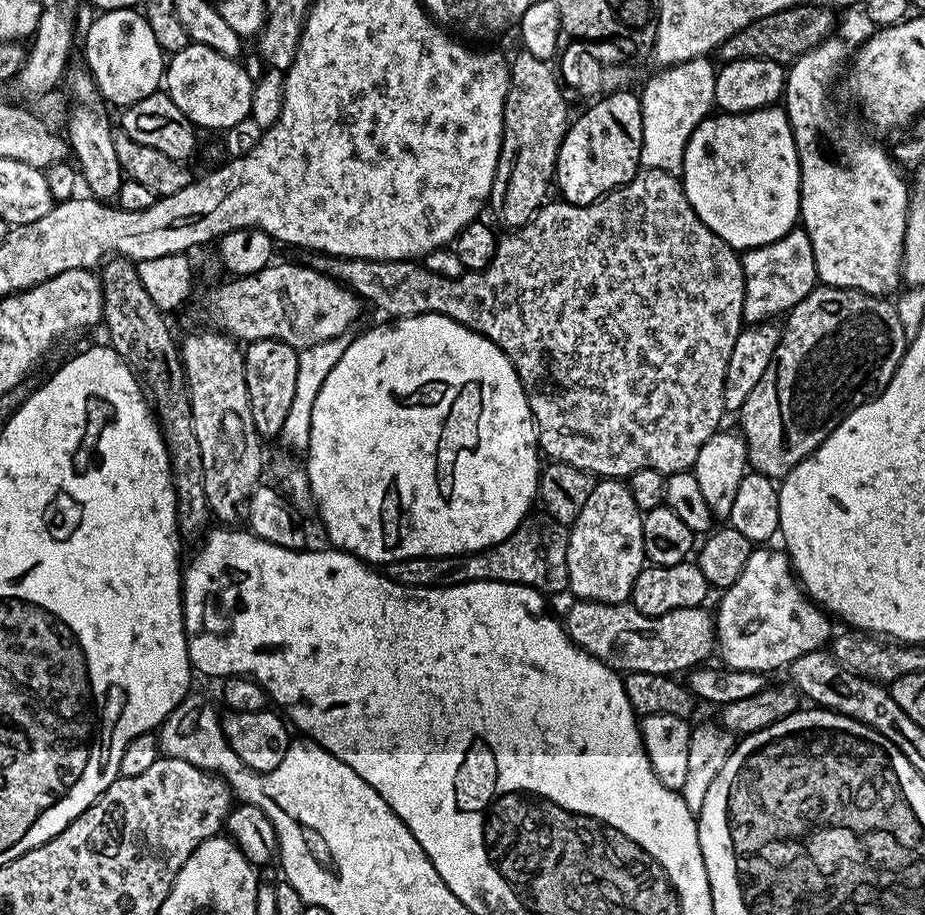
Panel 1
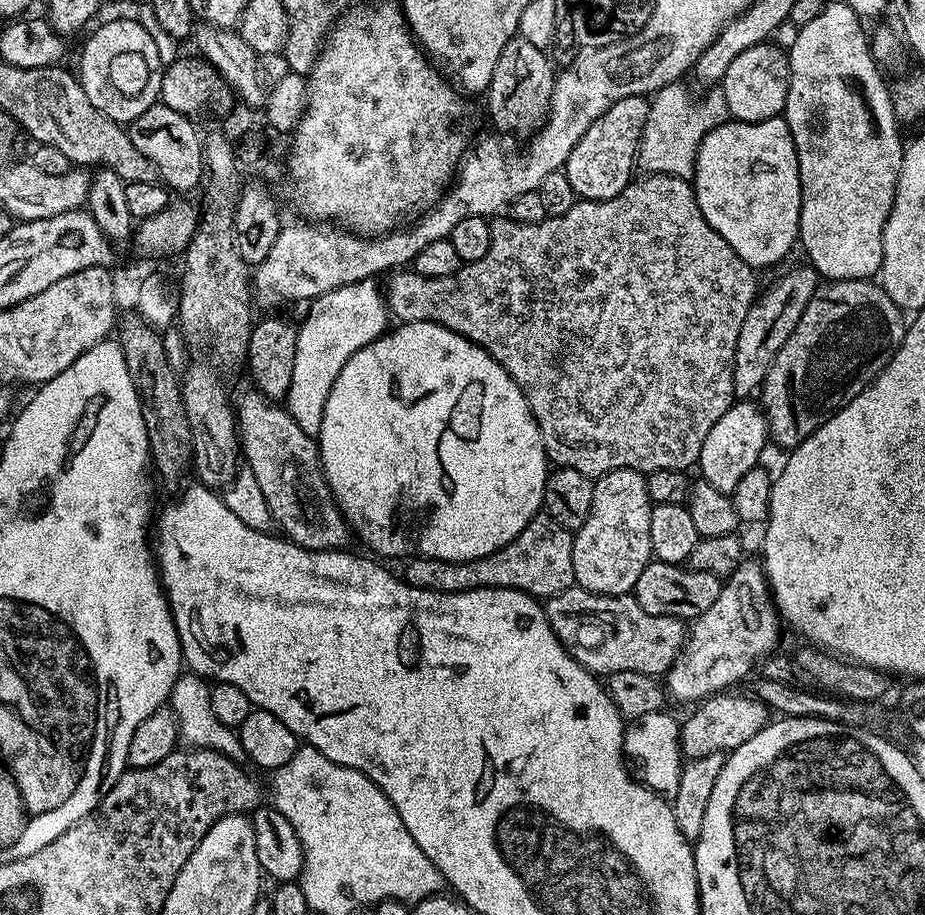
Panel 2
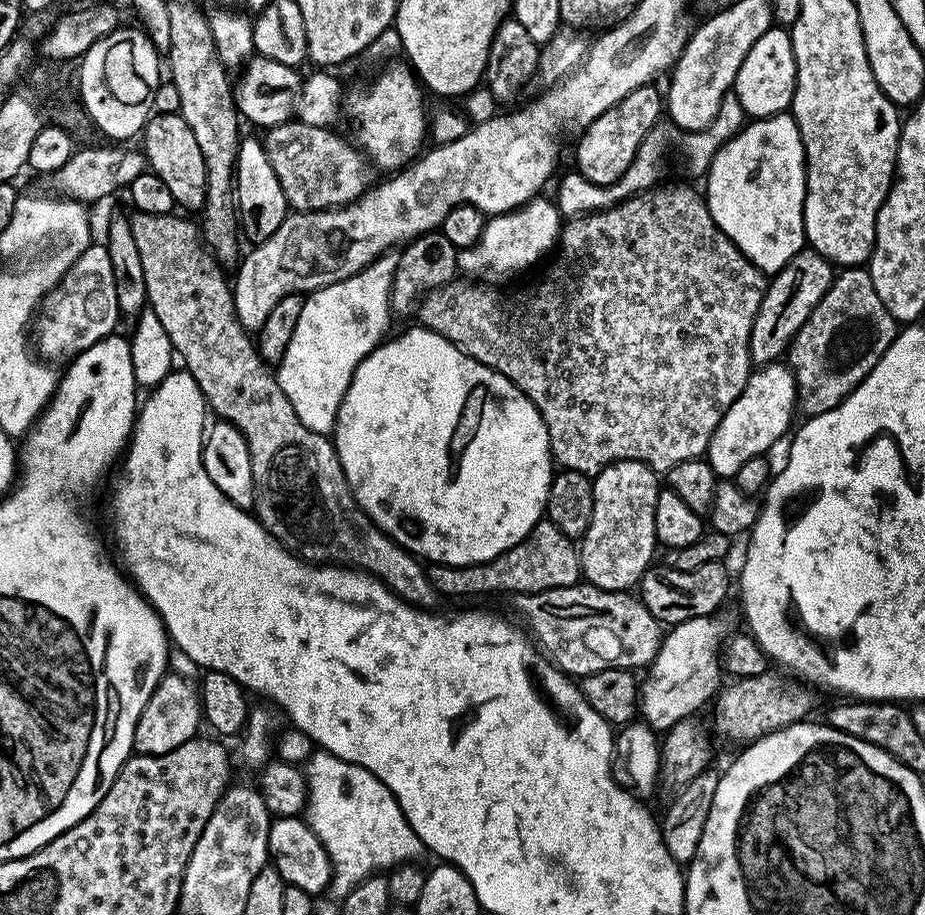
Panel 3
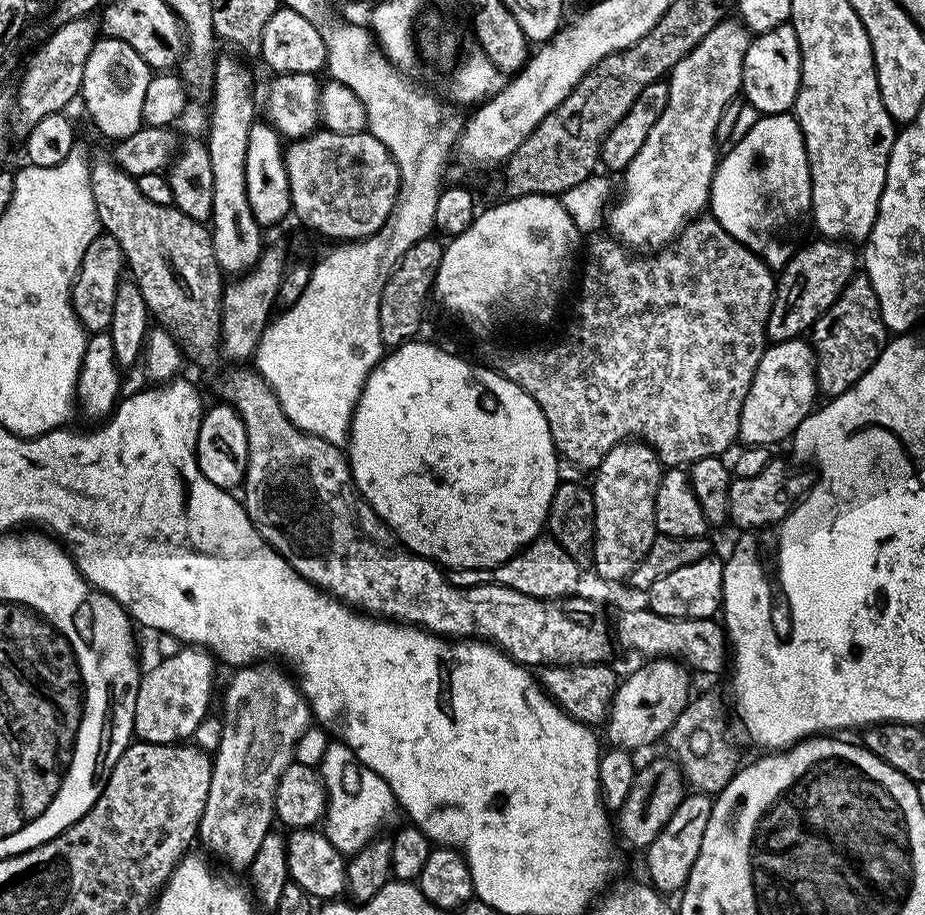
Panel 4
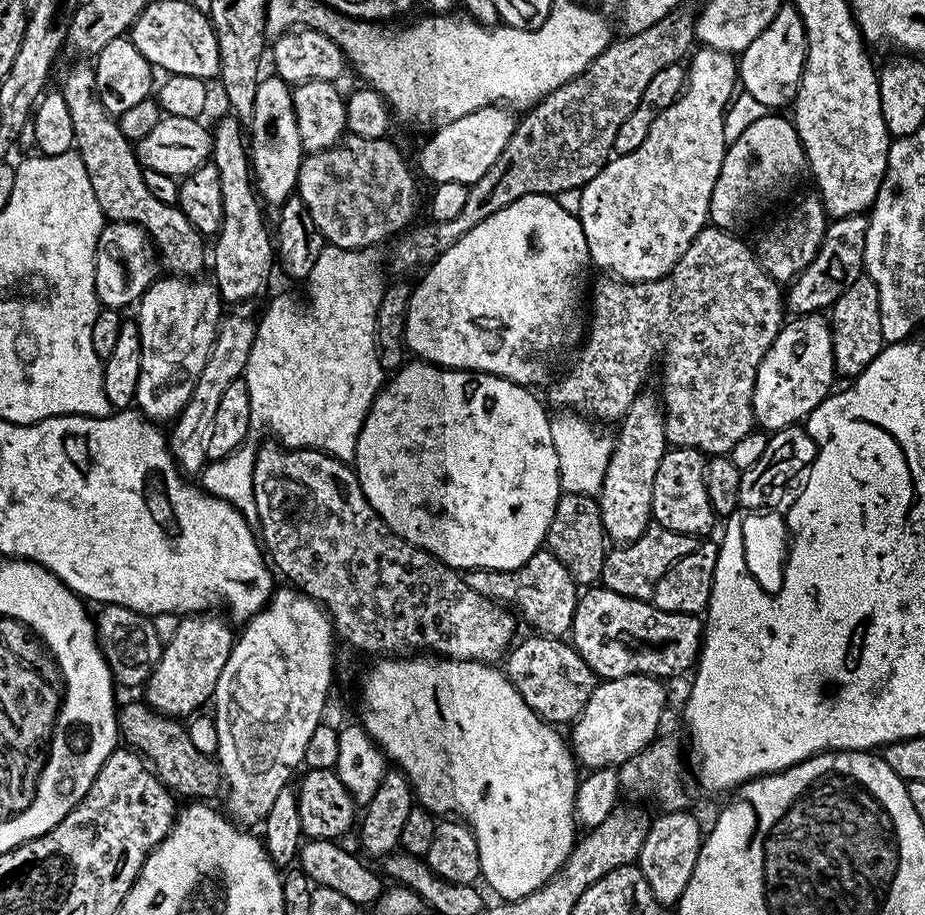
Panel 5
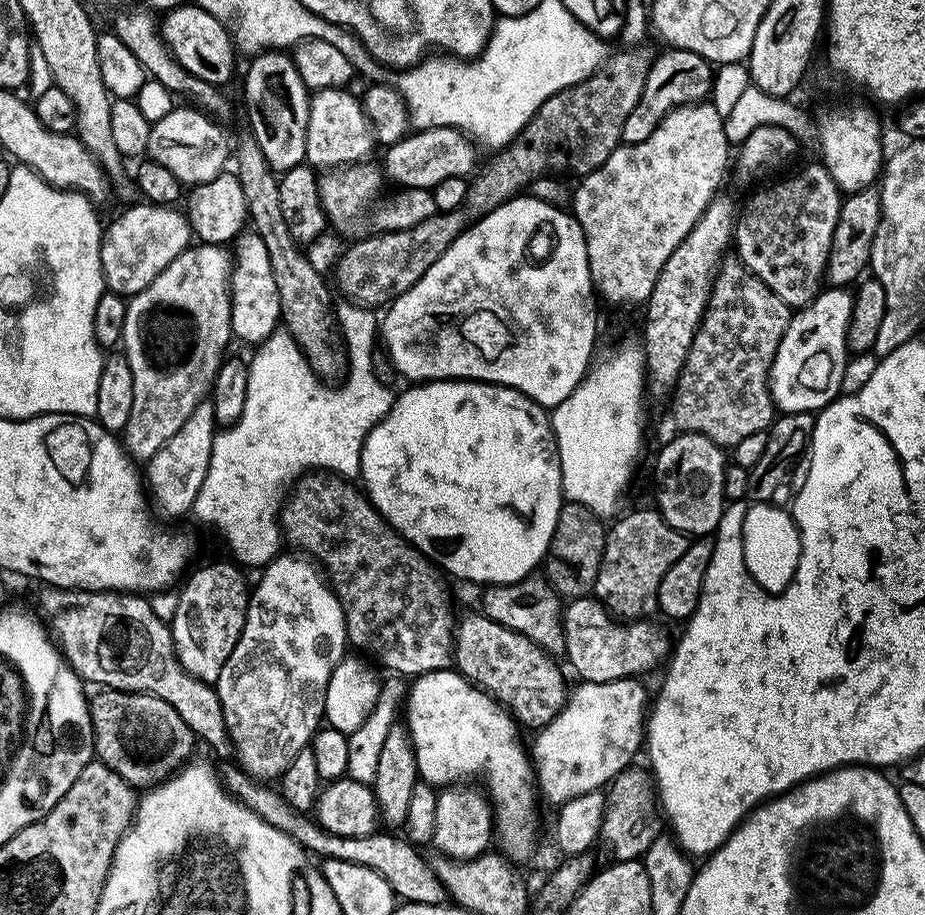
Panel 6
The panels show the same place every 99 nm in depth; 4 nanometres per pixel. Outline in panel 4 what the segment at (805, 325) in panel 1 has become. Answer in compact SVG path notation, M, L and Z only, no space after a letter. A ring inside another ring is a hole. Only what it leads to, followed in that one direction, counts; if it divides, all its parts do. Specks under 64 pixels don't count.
M866 274L853 276L838 299L817 318L810 329L810 343L816 366L816 386L825 397L840 396L874 366L874 362L888 345L890 333L882 322L874 286Z

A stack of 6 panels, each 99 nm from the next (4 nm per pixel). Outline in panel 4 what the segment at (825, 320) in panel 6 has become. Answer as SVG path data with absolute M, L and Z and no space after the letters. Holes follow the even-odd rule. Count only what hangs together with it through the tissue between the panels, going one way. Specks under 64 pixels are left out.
M804 338L769 343L758 362L758 370L754 370L754 378L744 399L739 439L744 440L745 445L765 446L773 446L779 440L787 441L813 411L816 396L816 366L811 343Z

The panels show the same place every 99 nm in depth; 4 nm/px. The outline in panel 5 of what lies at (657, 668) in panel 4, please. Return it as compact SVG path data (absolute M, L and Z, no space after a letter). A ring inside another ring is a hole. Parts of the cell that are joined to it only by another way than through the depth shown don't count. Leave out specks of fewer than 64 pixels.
M630 674L626 678L600 680L594 694L590 694L590 702L586 702L586 710L571 725L570 747L573 756L585 769L611 768L624 764L630 758L640 755L642 749L657 739L661 731L660 719L664 716L664 703L668 700L668 692L664 689L665 681L655 676Z

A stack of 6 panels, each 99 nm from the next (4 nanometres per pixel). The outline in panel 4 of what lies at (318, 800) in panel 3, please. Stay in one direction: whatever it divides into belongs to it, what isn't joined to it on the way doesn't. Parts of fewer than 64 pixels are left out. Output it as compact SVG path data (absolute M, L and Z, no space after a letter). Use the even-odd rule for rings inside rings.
M339 742L329 743L319 773L328 791L328 810L322 821L322 831L337 850L351 854L381 835L380 827L394 809L392 791L386 781L370 766L366 766L356 752Z

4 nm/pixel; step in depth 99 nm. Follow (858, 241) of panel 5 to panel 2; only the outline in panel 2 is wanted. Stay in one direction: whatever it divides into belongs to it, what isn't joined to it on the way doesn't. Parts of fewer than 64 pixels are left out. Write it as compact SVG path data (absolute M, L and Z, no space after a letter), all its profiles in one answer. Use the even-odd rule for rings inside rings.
M811 266L803 267L790 269L785 276L777 278L773 288L768 288L765 292L763 289L753 300L750 310L746 314L746 322L742 322L742 330L738 330L738 346L734 354L734 390L737 397L748 398L753 395L751 392L759 393L763 389L764 379L768 373L768 367L772 365L772 359L778 354L778 350L784 345L786 338L790 338L794 326L798 326L798 318L802 318L810 298L816 293L818 273Z

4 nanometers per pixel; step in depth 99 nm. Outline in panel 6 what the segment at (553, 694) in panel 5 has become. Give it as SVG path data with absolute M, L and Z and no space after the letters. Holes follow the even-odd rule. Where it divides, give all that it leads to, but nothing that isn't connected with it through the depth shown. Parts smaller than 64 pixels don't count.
M479 611L469 616L460 616L454 629L454 664L460 675L466 677L472 685L483 688L489 696L500 701L517 725L524 724L531 730L545 728L552 719L560 713L562 706L568 700L570 684L564 681L564 672L559 668L557 657L542 650L533 640L526 638L520 632L510 630L489 616Z

